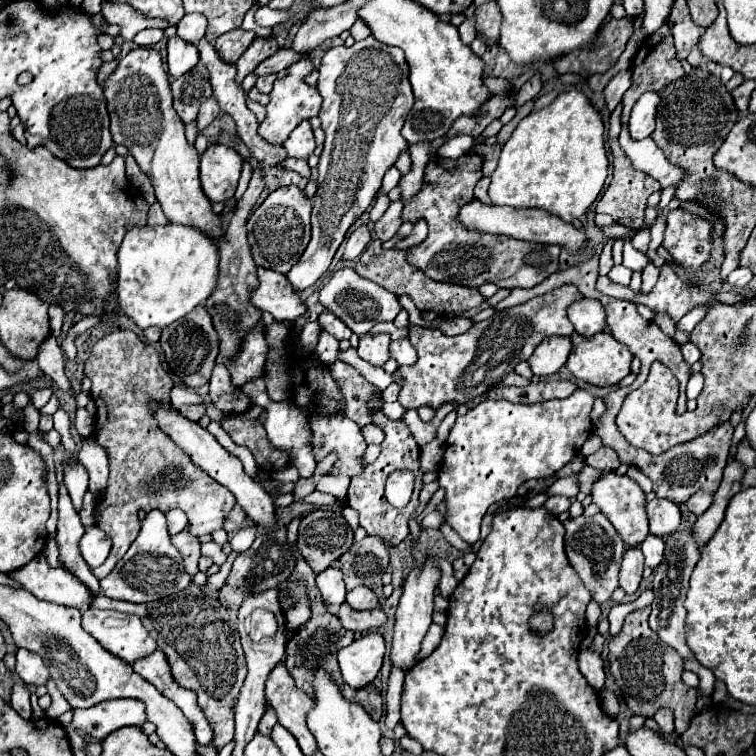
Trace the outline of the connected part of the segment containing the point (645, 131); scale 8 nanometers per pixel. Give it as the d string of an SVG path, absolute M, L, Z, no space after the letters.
M655 91L643 93L637 99L637 103L633 105L631 117L629 117L629 135L631 135L631 139L639 141L639 139L645 139L653 133L657 105L659 105L659 97L657 97Z

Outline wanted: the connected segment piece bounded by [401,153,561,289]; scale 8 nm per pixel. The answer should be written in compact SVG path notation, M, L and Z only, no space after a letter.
M465 153L459 159L445 159L437 155L429 159L429 165L425 165L421 191L413 199L403 201L403 221L417 223L419 219L425 219L429 227L427 239L409 249L407 261L433 281L457 283L467 287L479 287L483 283L495 283L497 287L507 289L535 287L559 269L557 265L561 249L557 245L527 243L493 233L487 235L481 231L471 231L459 221L461 205L475 199L473 187L483 177L481 165L483 157L477 153Z

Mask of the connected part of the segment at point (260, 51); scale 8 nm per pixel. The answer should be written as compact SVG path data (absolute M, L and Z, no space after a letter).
M255 37L255 41L249 45L249 49L241 55L241 59L237 61L237 83L241 85L243 79L253 73L253 69L265 61L265 57L277 53L277 41L271 37L271 39L259 39Z

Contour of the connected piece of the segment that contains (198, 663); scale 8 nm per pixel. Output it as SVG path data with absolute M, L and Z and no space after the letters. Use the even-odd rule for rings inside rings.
M191 583L181 593L173 593L173 597L163 597L161 601L153 601L147 605L115 601L97 595L93 607L115 609L115 611L137 615L143 621L149 635L157 641L159 649L163 649L163 653L167 655L175 681L181 687L193 689L197 693L199 705L205 711L215 731L211 745L215 749L221 749L233 739L233 705L245 681L247 669L245 669L245 655L237 637L235 621L227 615L227 609L219 603L217 597L203 593L199 585ZM207 613L225 613L225 615L213 617L213 621L209 621Z

